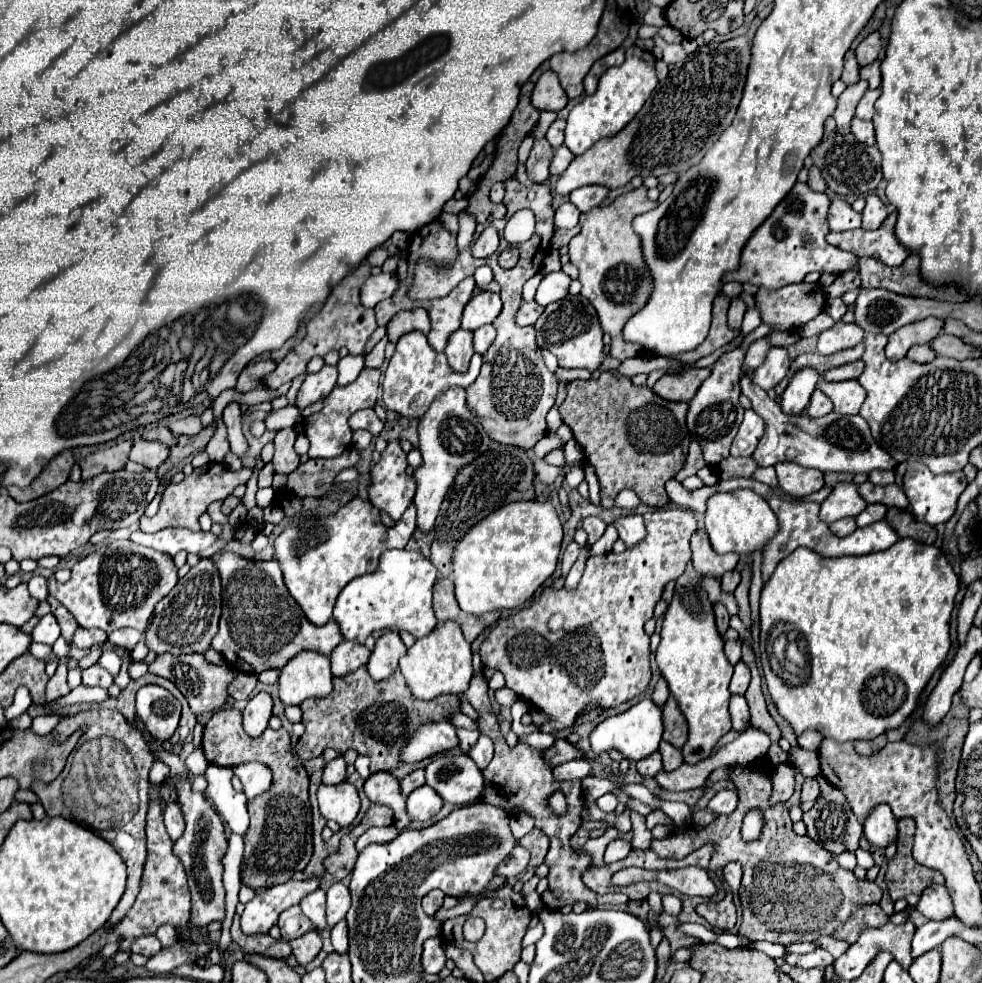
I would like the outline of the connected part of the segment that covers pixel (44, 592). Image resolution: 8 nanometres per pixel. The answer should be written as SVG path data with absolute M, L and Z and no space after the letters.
M32 576L28 580L28 590L36 600L46 600L48 596L48 586L46 586L46 578L42 576Z

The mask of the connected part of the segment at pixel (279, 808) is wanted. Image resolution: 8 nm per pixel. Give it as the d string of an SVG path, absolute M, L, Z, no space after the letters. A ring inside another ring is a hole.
M224 710L216 712L204 726L202 740L204 754L210 764L216 766L238 766L240 762L262 762L276 776L276 784L260 796L258 802L248 802L250 826L244 838L242 858L242 884L252 890L268 888L288 882L294 872L302 872L314 852L312 844L312 808L308 802L308 772L304 764L294 756L290 744L290 732L280 728L266 728L258 738L250 738L242 730L242 712ZM258 846L258 850L256 850Z

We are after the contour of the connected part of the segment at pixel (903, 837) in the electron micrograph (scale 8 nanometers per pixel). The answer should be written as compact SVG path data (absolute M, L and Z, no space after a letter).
M902 818L898 820L898 852L888 862L886 870L886 884L890 898L896 902L900 898L906 898L910 906L916 906L920 900L920 894L932 886L942 884L942 874L938 870L930 870L914 862L912 858L912 834L914 832L914 820Z

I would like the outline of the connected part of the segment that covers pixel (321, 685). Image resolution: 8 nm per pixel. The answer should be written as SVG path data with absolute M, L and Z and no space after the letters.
M312 650L298 652L278 678L280 700L286 706L302 704L306 698L326 698L332 692L332 672L328 656Z

